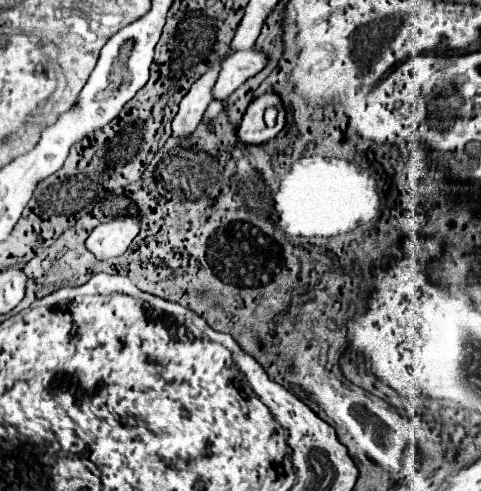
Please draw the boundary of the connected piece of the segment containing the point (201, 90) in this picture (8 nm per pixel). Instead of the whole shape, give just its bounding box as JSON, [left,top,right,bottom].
[172,50,232,136]

